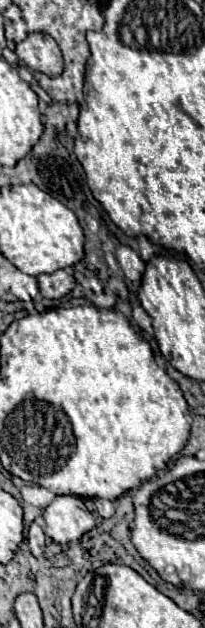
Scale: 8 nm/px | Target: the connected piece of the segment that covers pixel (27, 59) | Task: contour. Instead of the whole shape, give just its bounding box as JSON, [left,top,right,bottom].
[16,34,62,78]

